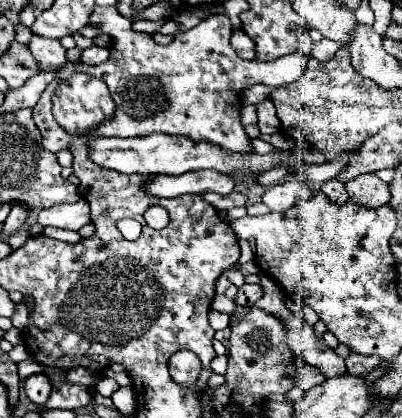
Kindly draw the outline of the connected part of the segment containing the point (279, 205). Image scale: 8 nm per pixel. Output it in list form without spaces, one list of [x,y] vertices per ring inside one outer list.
[[[286,181],[266,189],[266,193],[262,195],[262,201],[272,211],[282,213],[294,207],[294,203],[300,203],[300,199],[310,199],[310,195],[314,195],[314,191],[304,181]]]

